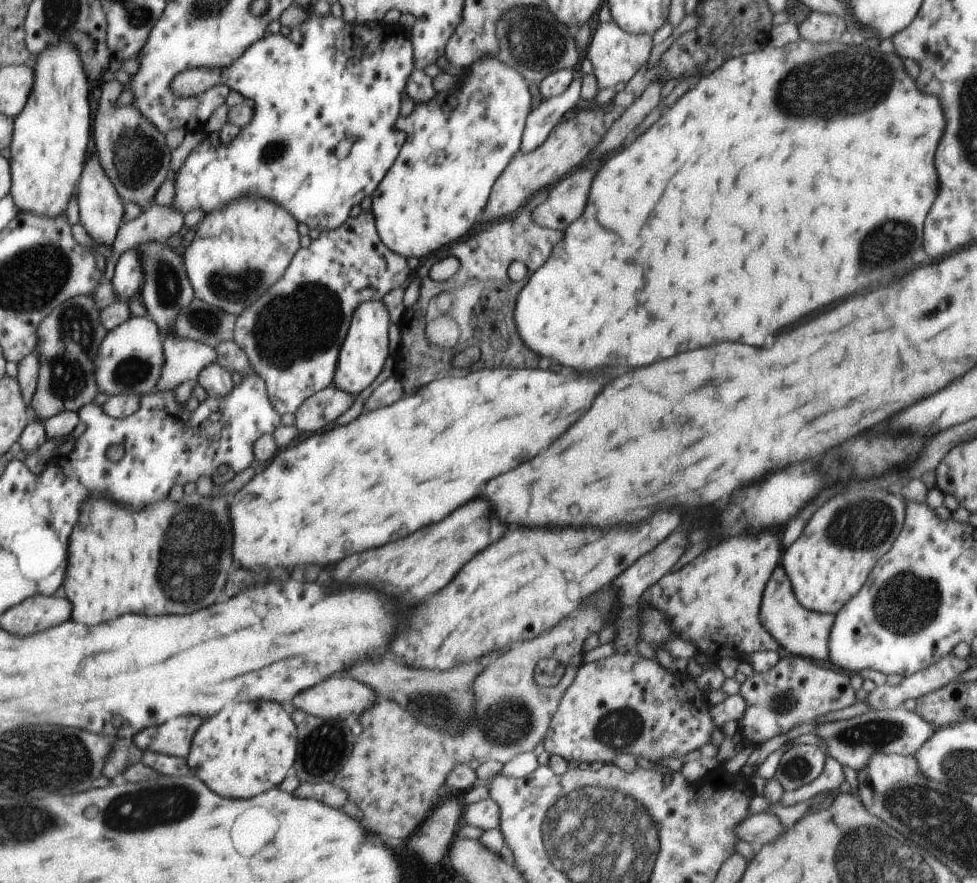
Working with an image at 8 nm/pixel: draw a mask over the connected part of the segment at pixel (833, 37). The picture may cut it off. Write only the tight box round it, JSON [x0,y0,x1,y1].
[798,11,847,44]

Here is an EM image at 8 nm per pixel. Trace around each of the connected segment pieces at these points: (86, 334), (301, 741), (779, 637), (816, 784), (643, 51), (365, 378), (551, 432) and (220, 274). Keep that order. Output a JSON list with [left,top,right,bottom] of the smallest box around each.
[[31,295,108,422],[292,712,356,783],[761,564,836,663],[780,754,845,806],[586,22,653,91],[333,301,391,396],[230,368,604,572],[181,196,301,317]]

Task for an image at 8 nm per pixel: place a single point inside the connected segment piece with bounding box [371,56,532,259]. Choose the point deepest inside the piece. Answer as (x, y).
(457, 145)

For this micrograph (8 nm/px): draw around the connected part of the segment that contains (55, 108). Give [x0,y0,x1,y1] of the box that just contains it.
[10,43,92,219]

